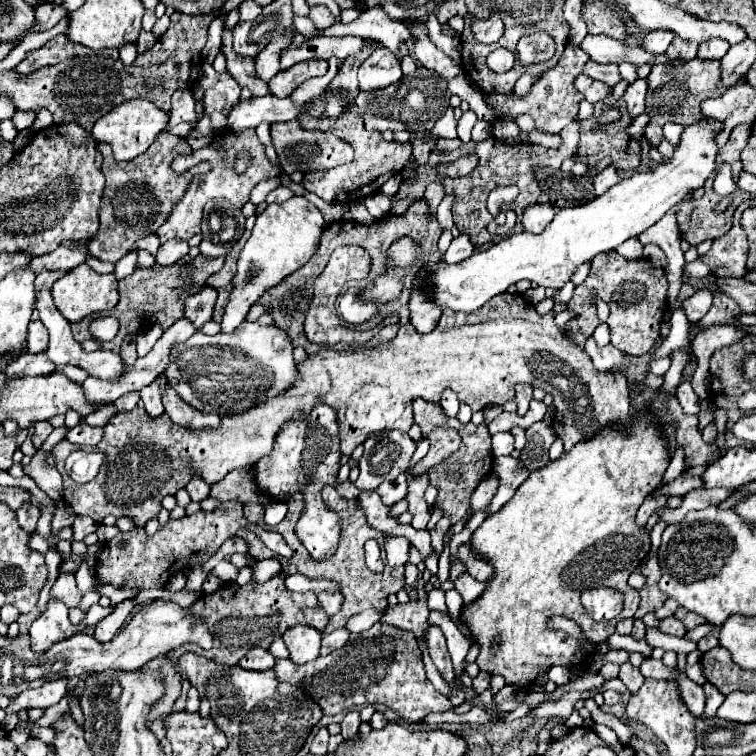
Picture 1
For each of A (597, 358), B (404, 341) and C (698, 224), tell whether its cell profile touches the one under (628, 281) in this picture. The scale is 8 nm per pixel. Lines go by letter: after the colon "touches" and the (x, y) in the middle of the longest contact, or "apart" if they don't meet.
A: touches (618, 349)
B: touches (569, 335)
C: apart

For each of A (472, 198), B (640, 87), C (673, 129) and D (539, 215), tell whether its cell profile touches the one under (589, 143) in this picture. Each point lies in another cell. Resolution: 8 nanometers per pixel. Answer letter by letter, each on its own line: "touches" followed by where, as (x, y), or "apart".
A: touches (579, 136)
B: touches (629, 112)
C: apart
D: apart

